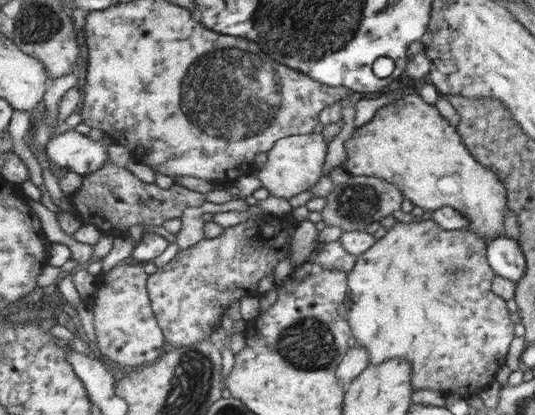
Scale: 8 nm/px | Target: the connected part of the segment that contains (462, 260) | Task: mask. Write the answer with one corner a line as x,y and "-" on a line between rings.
420,219
410,223
396,221
381,238
373,242
365,252
356,256
352,269
347,274
347,288
351,288
351,298
347,298
344,306
347,310
347,324
351,324
351,334
355,338
354,344
365,348
365,352
369,356
368,365
397,358
411,360
411,364
415,364
415,376
412,376
415,390
437,390
444,396
455,393
463,398
474,396
483,389
483,386
487,386
493,380
493,374
499,368
503,356
507,354
509,342
513,340
513,324
509,320
505,302
491,289
491,281
494,280
494,276
493,269
486,259
485,240
473,231
467,229
443,230
431,219

